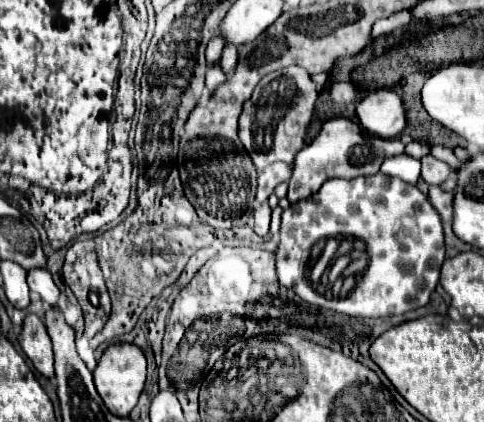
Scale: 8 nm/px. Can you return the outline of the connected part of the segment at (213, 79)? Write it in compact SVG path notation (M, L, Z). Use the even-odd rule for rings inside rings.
M217 63L217 65L211 65L211 67L207 69L205 79L205 86L209 95L211 95L213 91L215 91L215 87L219 87L223 81L225 81L225 73L223 73L221 65L219 65L219 63Z

